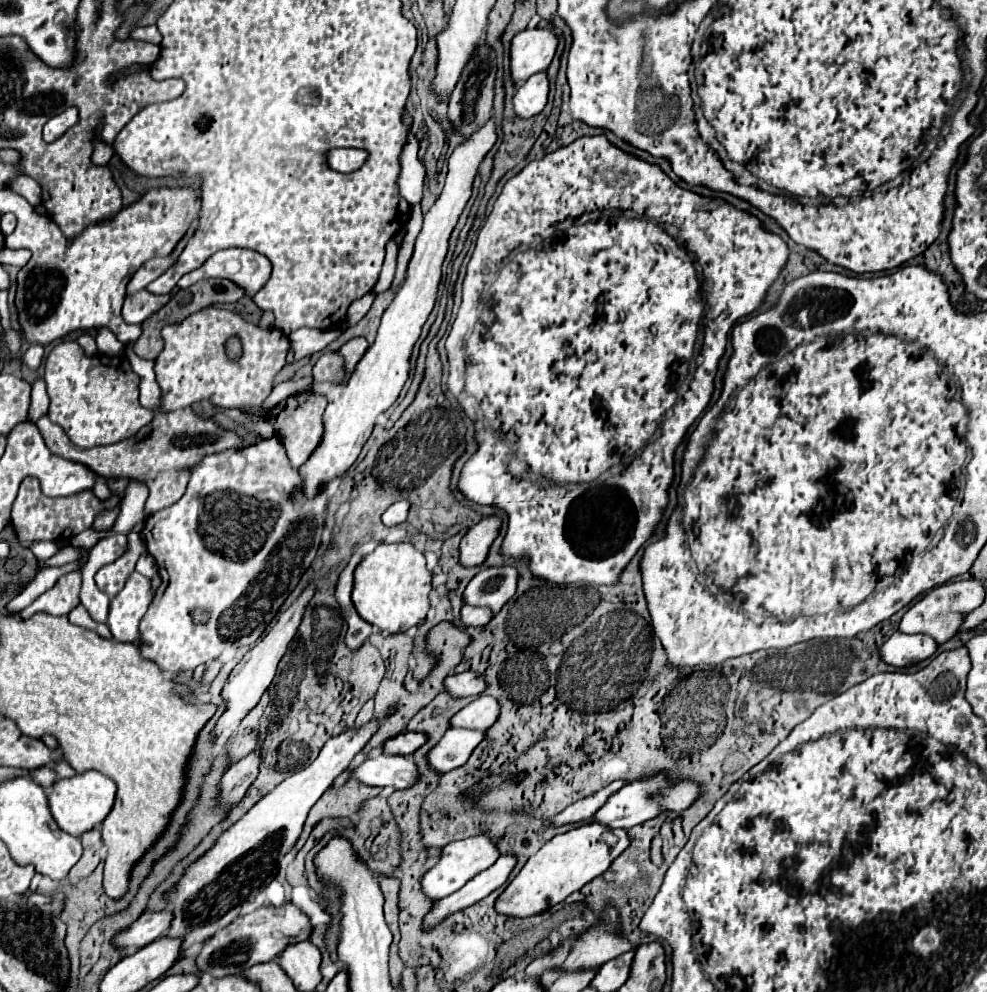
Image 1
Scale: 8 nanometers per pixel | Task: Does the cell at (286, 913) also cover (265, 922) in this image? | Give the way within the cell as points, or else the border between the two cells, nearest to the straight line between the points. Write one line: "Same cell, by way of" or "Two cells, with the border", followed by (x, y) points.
Same cell, by way of (281, 922)

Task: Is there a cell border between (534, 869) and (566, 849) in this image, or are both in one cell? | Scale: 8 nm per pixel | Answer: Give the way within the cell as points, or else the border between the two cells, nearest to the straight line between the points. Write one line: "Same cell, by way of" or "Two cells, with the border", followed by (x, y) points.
Same cell, by way of (548, 858)

